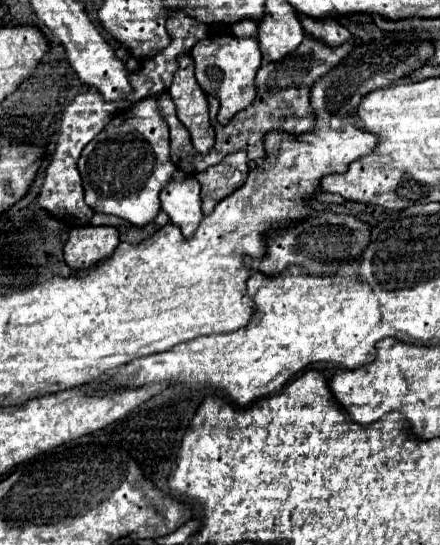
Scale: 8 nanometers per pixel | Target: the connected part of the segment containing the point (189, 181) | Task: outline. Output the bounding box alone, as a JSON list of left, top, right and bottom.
[160,176,200,238]

